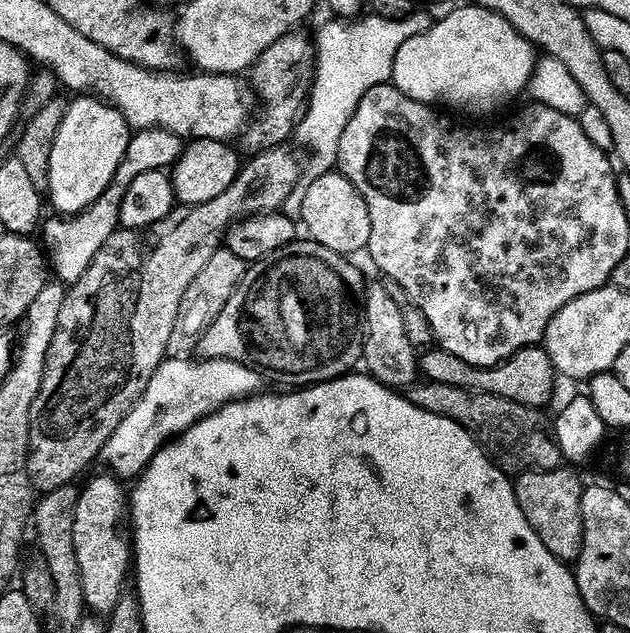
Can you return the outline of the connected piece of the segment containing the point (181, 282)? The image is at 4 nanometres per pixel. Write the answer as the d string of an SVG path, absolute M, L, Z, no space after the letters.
M288 146L264 149L261 152L249 155L247 159L243 161L241 170L234 178L233 184L227 186L222 194L215 195L210 201L198 205L180 204L173 206L170 214L166 214L164 218L158 218L158 222L154 222L145 228L117 228L115 232L110 234L106 242L102 243L98 252L94 254L93 260L86 266L85 273L67 289L61 309L58 310L57 326L49 346L41 388L38 390L37 396L33 398L33 404L29 410L27 472L32 479L33 489L37 493L43 494L50 490L56 490L58 486L63 484L72 484L75 481L75 476L92 459L95 461L99 457L106 438L110 438L110 434L114 434L114 430L118 430L118 422L122 422L124 415L132 409L136 399L146 390L156 367L165 360L170 330L174 326L174 318L178 318L178 302L182 302L182 294L186 294L186 286L190 286L190 282L194 282L194 277L198 274L198 270L202 270L202 266L206 266L210 254L214 254L216 249L221 247L228 225L236 223L237 220L253 212L277 211L283 205L284 199L291 194L292 189L301 183L300 160L288 149Z

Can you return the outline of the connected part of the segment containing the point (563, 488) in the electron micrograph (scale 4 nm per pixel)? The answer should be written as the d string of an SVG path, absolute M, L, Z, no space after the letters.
M568 466L551 468L550 470L530 470L521 472L515 477L514 487L518 506L522 506L522 514L526 514L526 522L542 538L542 546L554 554L554 558L565 562L575 562L582 550L582 514L580 503L584 488L578 477Z

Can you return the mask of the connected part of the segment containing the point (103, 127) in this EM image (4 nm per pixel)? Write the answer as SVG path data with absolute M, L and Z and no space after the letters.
M80 94L69 99L68 109L62 118L62 126L58 126L58 134L54 138L54 146L50 150L50 170L46 189L47 203L49 200L57 208L55 211L60 214L78 213L89 207L106 189L114 175L114 170L118 169L129 137L130 129L124 120L124 115L112 107L109 101L95 94Z

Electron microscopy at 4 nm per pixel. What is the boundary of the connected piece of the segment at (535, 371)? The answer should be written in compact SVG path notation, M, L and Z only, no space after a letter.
M433 346L419 353L418 368L424 380L433 380L446 386L472 388L475 392L498 394L502 398L510 398L514 402L531 408L543 409L544 403L552 396L553 364L543 347L540 346L518 350L502 363L489 368L479 368L470 362L462 362L462 358L450 354L450 350L442 350L438 346Z

